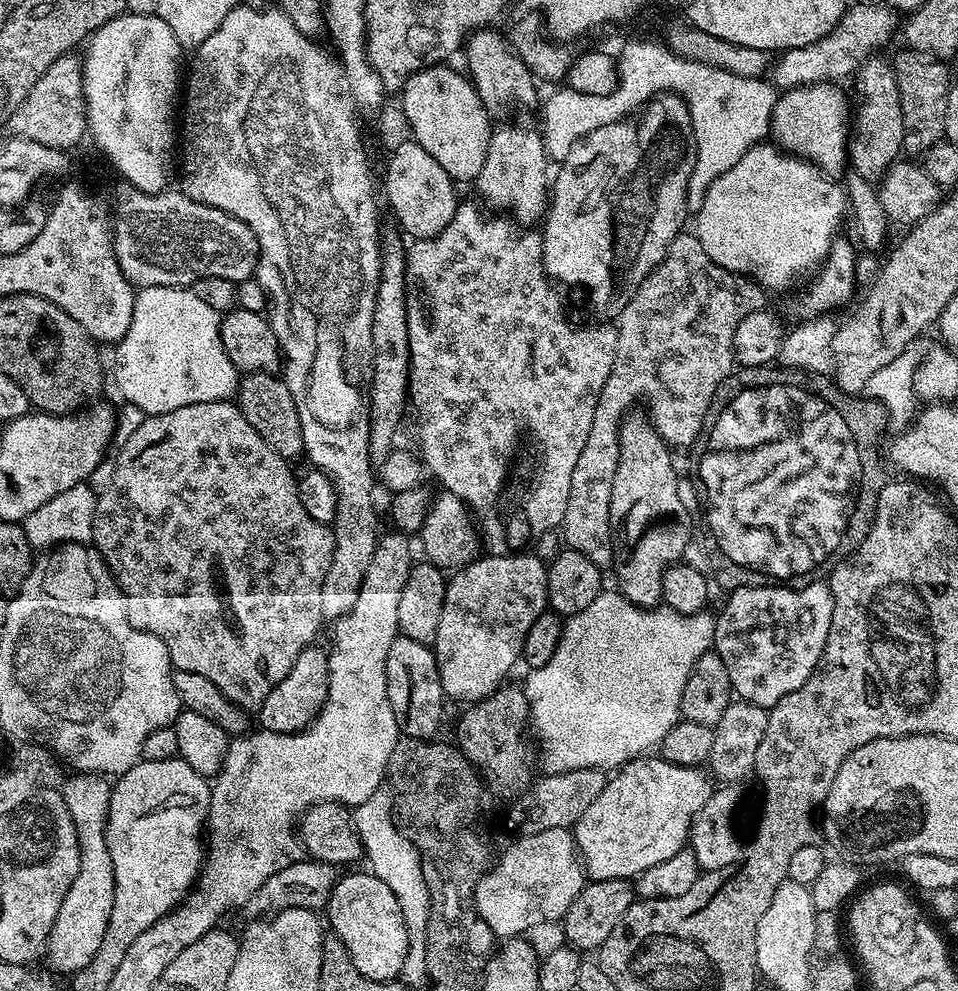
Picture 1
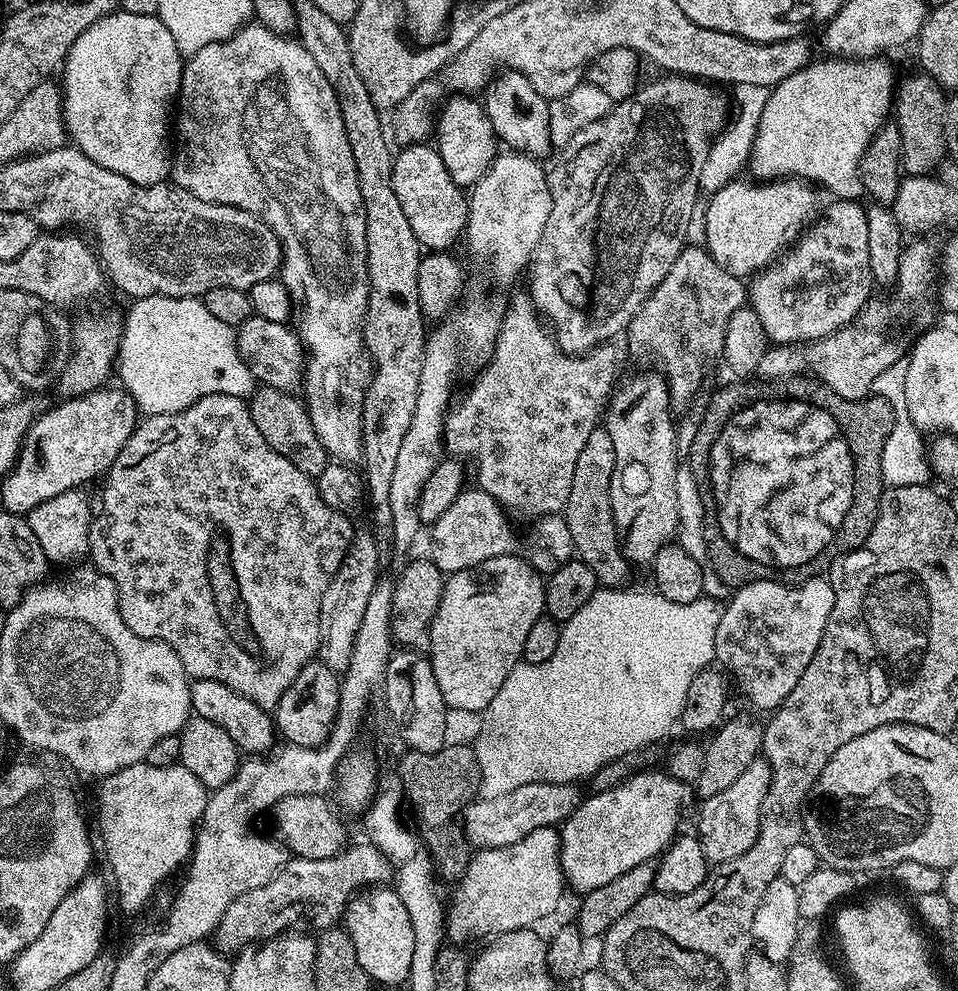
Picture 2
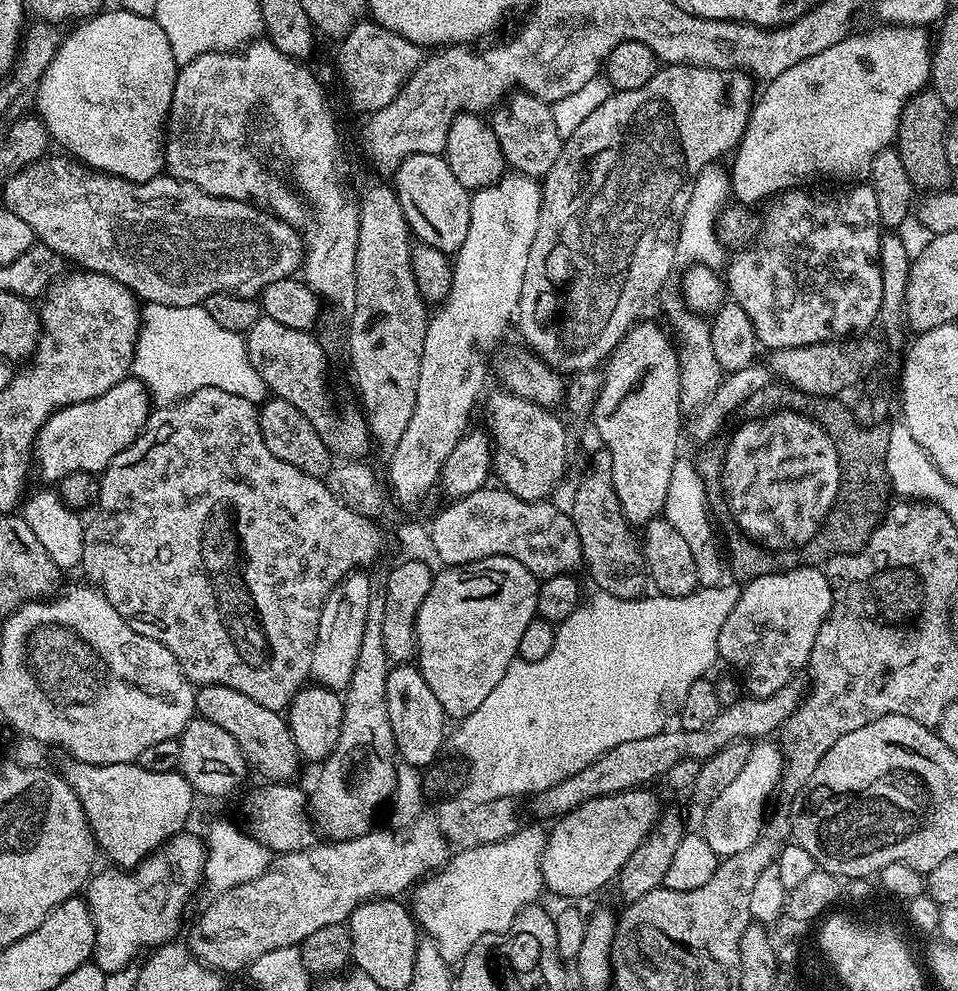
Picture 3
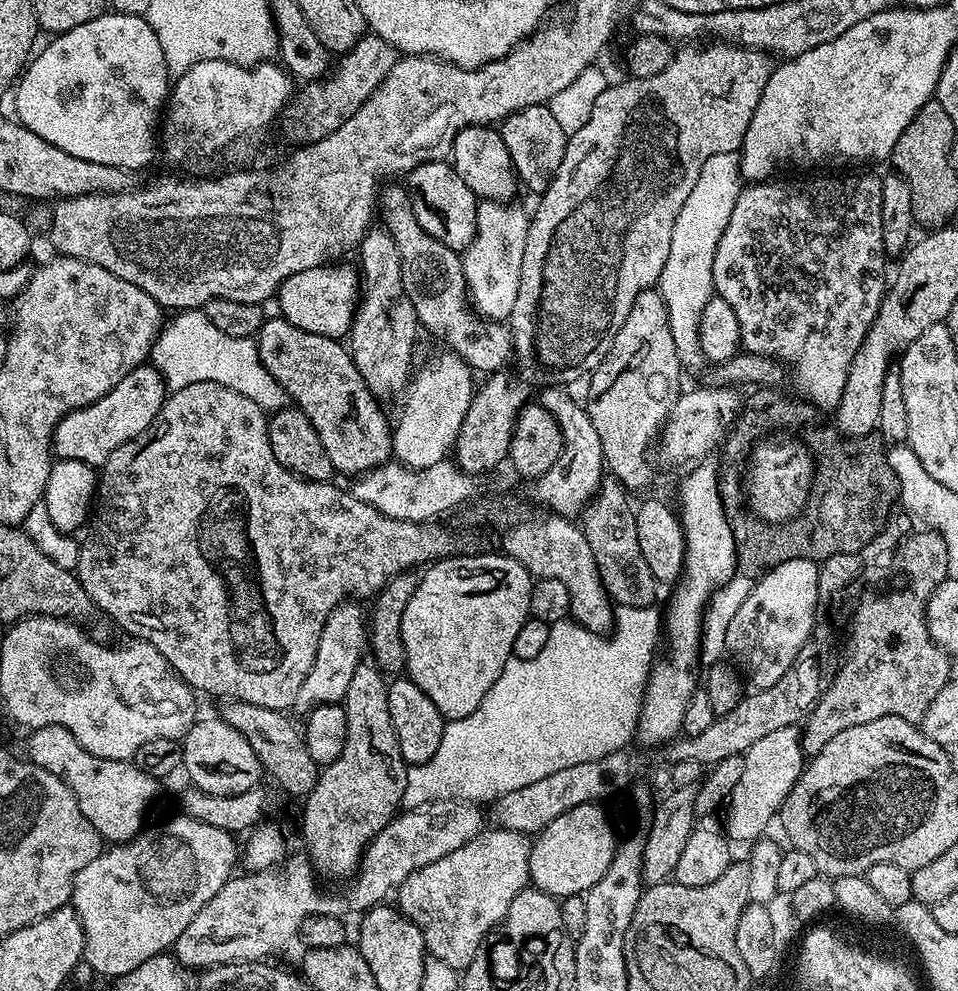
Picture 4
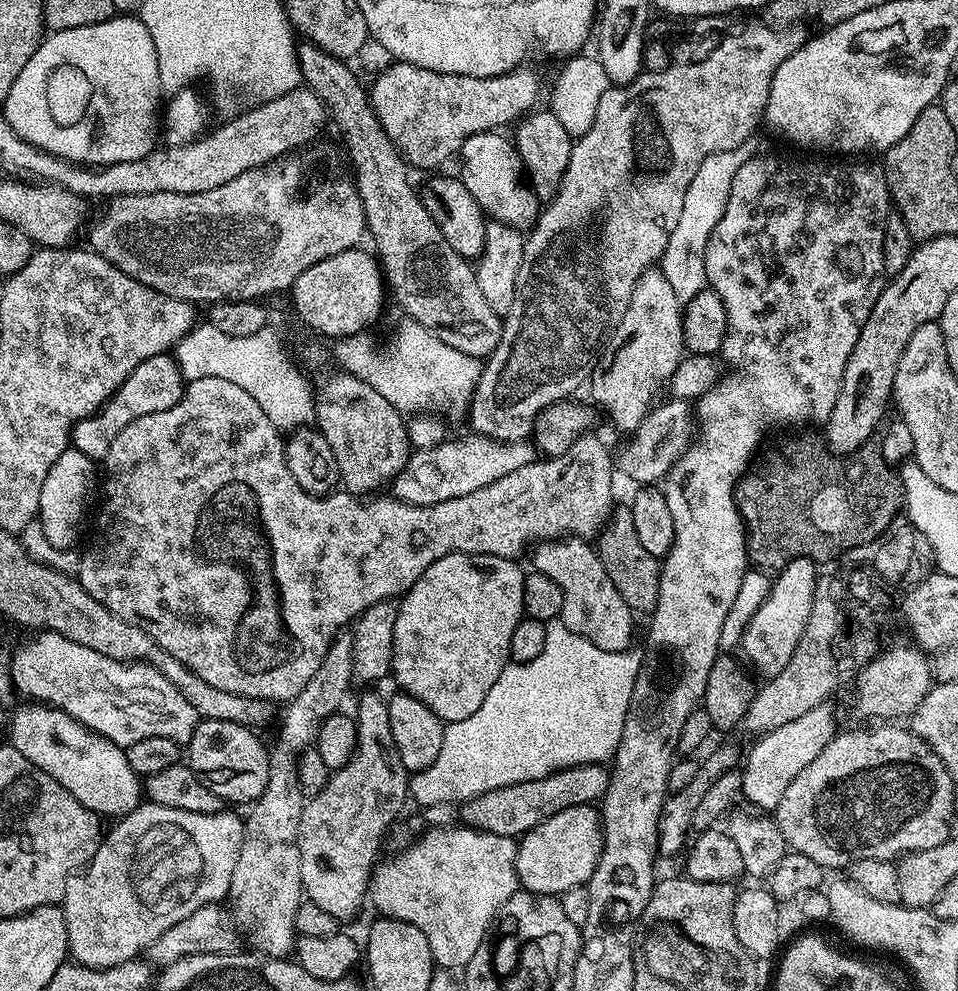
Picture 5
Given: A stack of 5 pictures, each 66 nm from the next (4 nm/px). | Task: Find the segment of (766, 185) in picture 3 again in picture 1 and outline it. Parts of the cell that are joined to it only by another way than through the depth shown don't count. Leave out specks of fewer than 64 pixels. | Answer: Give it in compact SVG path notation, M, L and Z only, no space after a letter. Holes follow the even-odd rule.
M831 82L785 91L774 106L770 133L776 147L817 164L833 178L845 171L850 143L850 100L836 88L839 87Z

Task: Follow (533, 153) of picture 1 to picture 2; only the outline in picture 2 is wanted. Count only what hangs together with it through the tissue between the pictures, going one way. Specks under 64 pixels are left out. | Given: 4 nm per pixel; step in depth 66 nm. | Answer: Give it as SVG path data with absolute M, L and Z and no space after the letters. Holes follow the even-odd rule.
M511 150L501 151L488 173L477 184L473 184L467 193L468 248L488 267L488 272L496 284L510 284L519 272L521 275L525 271L525 268L532 263L532 255L538 246L538 238L542 238L542 230L546 230L546 218L550 218L552 199L546 168L540 164L543 163L534 156L525 156L522 152Z

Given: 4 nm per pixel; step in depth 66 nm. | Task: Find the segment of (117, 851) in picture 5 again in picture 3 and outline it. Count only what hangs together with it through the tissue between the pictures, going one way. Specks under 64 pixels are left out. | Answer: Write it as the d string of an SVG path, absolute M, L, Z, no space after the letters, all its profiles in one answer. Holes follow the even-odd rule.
M185 830L172 837L134 870L108 866L105 872L97 871L87 881L86 899L94 922L92 960L104 973L129 967L140 948L155 950L177 939L184 907L191 902L196 887L201 887L207 858L205 841L190 832Z

